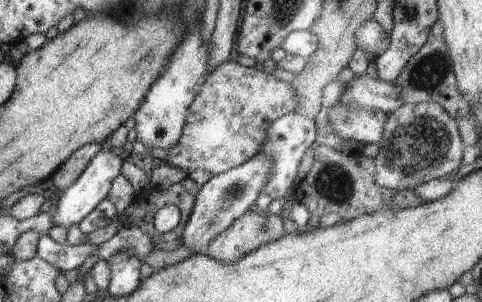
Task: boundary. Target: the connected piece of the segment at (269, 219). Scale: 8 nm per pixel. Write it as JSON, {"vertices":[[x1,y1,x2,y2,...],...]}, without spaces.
{"vertices":[[246,211,209,241,204,254,212,259,230,263,282,236,280,215,266,212,258,215]]}

